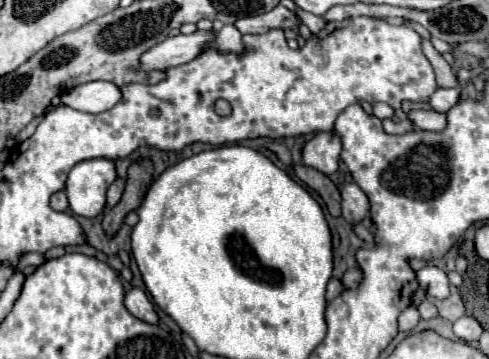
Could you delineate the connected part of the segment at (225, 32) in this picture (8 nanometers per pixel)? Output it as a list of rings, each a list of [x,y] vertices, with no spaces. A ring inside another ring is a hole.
[[[226,24],[216,34],[216,40],[210,46],[218,48],[220,52],[240,52],[242,50],[242,36],[240,36],[238,28],[234,28],[234,24]]]

